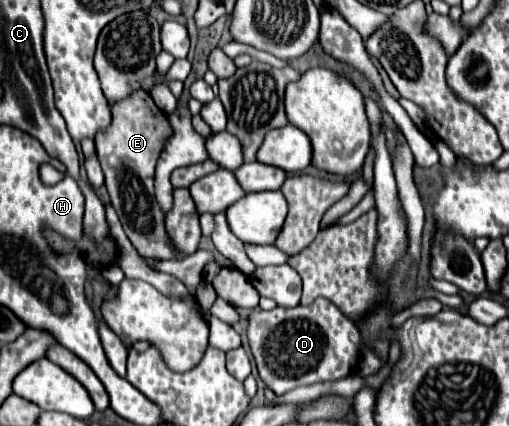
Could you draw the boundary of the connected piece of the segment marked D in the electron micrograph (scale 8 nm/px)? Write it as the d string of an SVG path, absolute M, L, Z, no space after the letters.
M317 298L309 306L295 306L295 308L273 308L269 312L255 310L249 318L249 346L255 356L259 376L261 380L277 394L283 396L285 392L297 388L297 386L307 386L315 382L333 382L341 380L345 376L351 376L357 372L357 362L359 362L359 350L361 350L361 332L357 324L345 316L331 300L327 298Z

